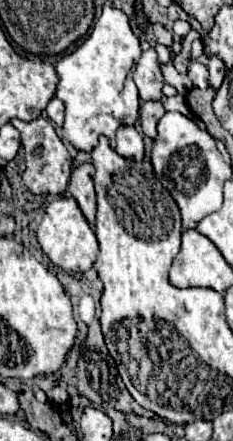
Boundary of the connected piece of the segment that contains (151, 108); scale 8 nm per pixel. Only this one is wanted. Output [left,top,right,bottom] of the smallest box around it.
[140,101,166,139]

